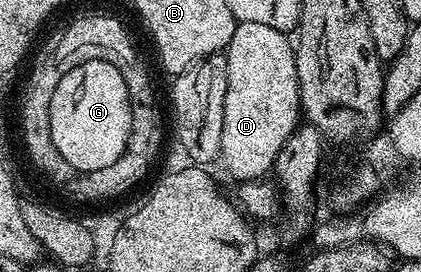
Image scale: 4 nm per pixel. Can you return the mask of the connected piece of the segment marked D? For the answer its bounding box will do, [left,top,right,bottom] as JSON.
[219,21,302,182]

